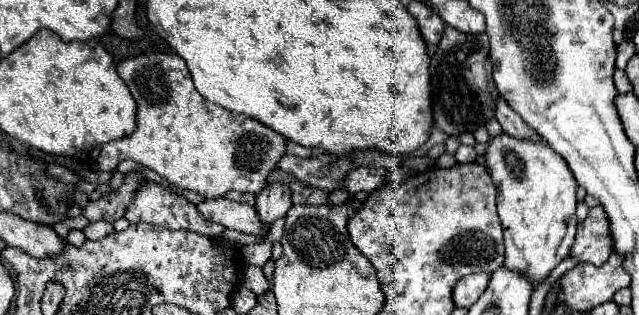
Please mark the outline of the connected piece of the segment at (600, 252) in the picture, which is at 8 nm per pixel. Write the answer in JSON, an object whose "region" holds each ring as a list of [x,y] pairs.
{"region":[[[602,206],[588,212],[586,220],[578,224],[576,242],[570,250],[570,258],[576,262],[586,262],[592,266],[602,266],[612,254],[612,240],[608,230],[608,220]]]}

